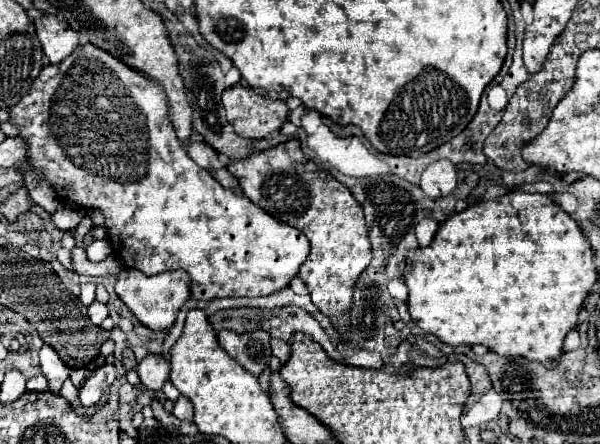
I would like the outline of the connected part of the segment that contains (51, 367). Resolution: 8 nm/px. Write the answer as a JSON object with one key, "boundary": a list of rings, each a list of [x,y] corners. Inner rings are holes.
{"boundary":[[[46,344],[39,351],[39,360],[43,374],[49,380],[49,390],[57,392],[61,388],[61,384],[69,378],[71,368],[67,368],[67,364],[55,354],[55,350]]]}

